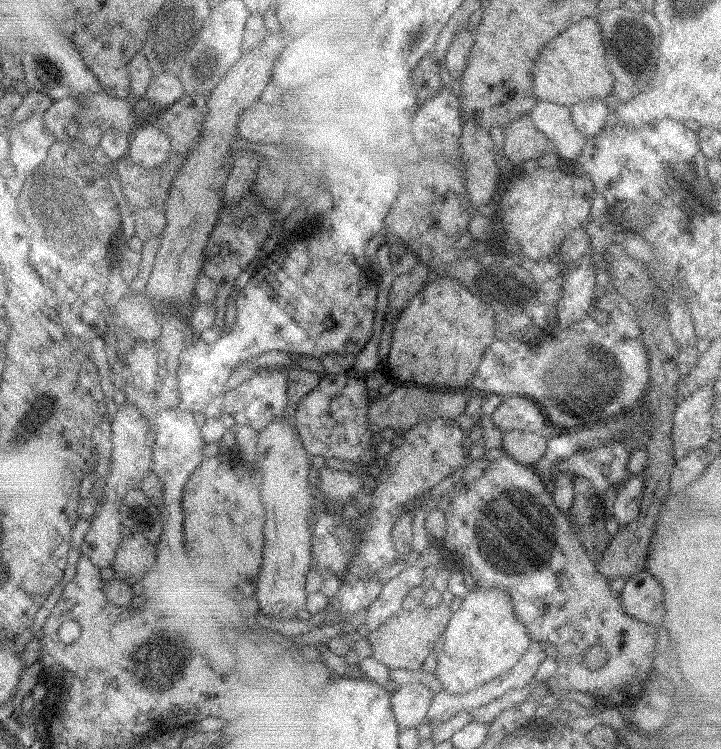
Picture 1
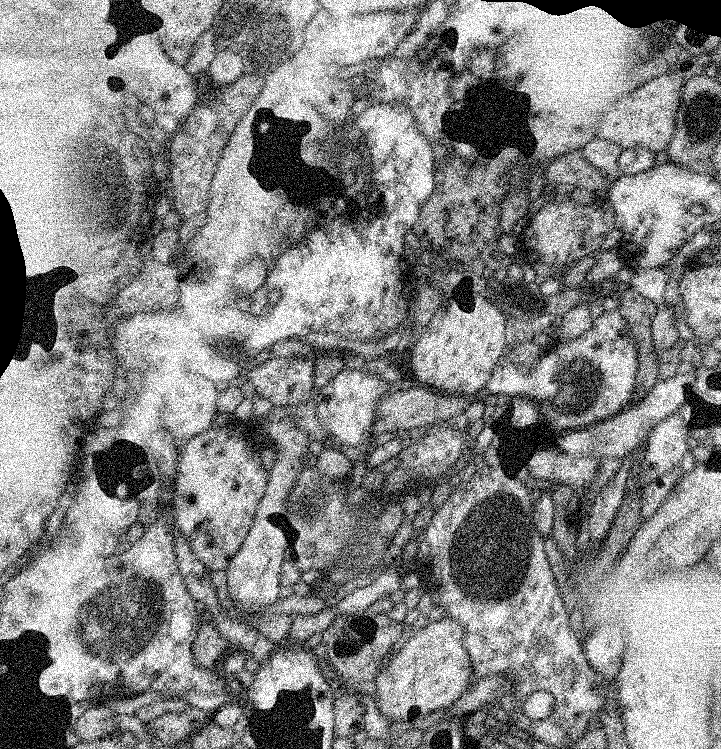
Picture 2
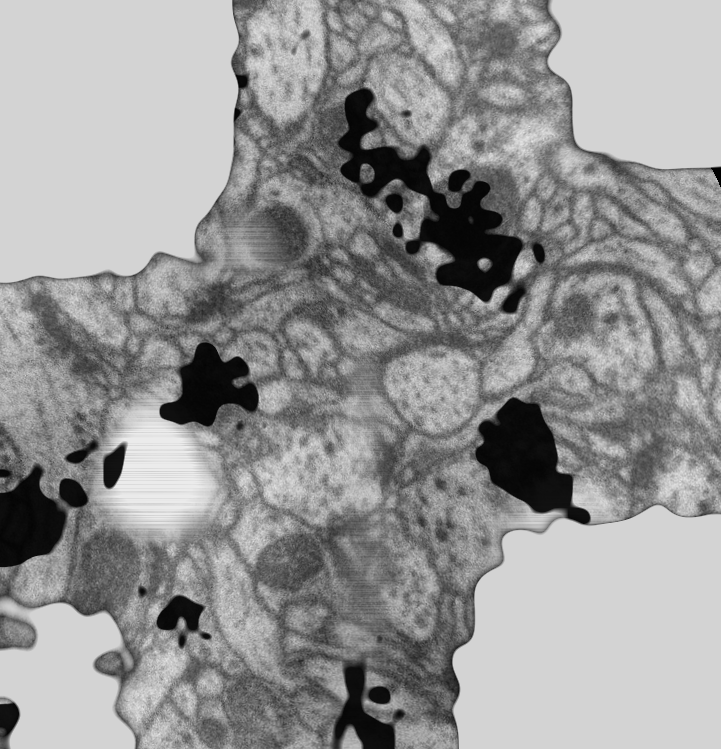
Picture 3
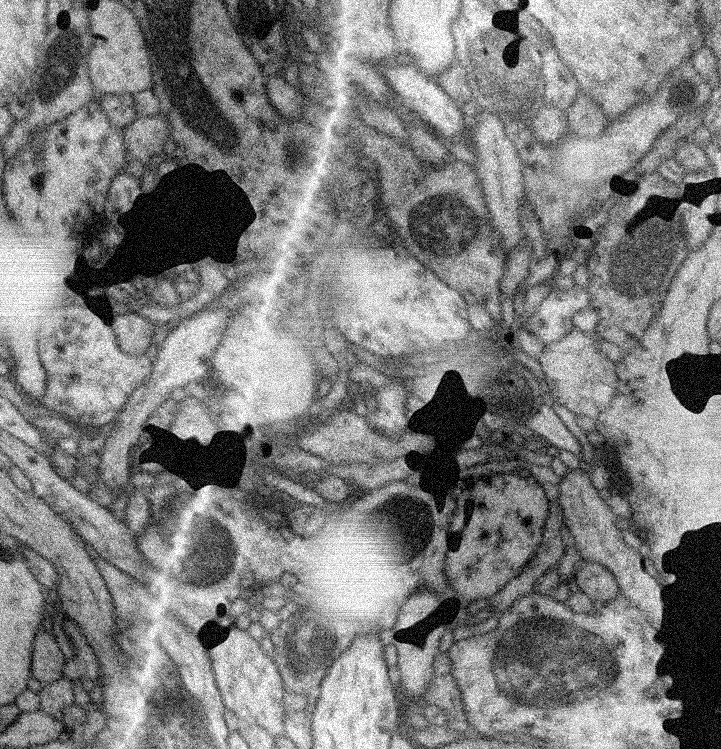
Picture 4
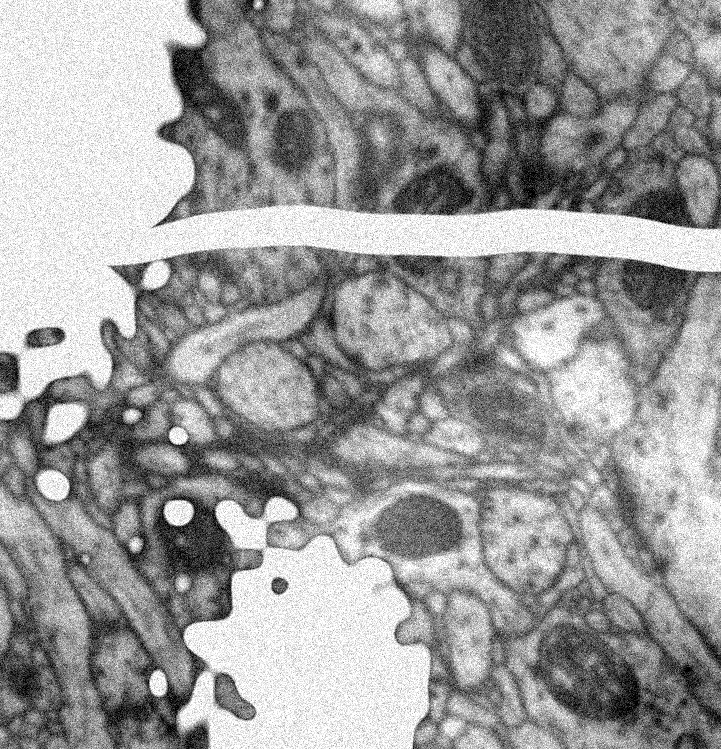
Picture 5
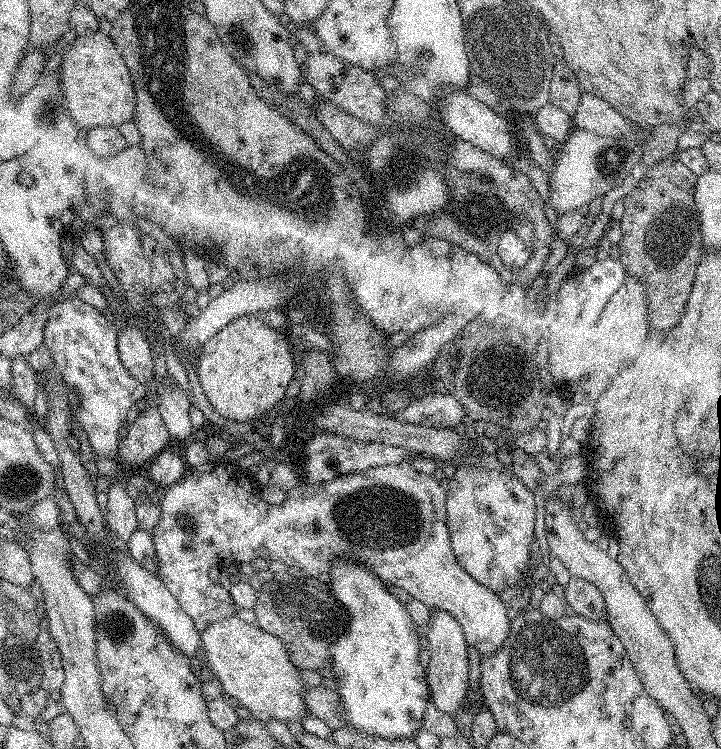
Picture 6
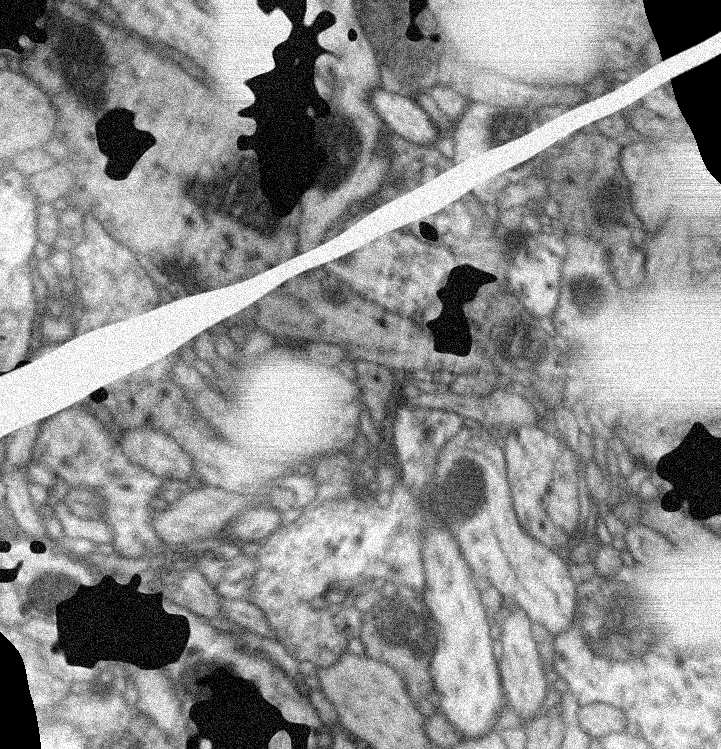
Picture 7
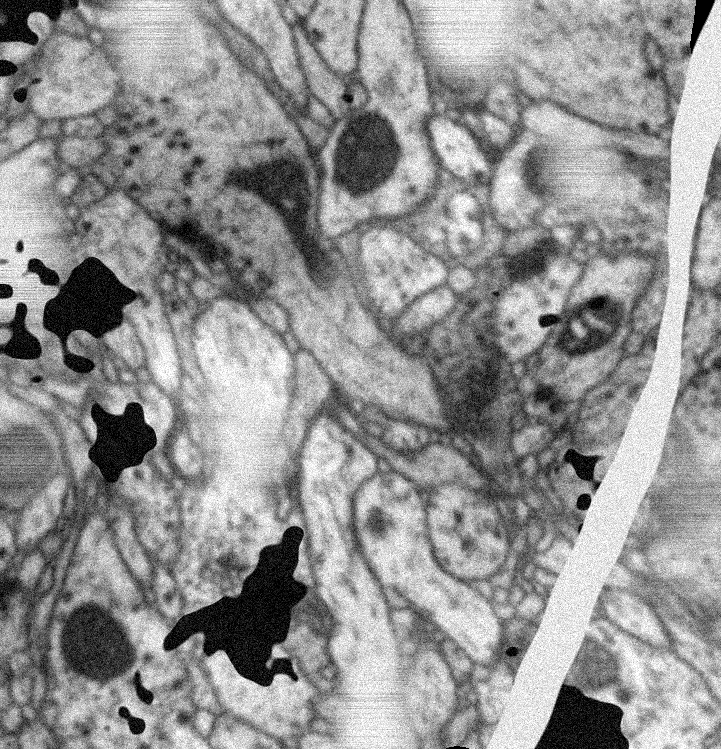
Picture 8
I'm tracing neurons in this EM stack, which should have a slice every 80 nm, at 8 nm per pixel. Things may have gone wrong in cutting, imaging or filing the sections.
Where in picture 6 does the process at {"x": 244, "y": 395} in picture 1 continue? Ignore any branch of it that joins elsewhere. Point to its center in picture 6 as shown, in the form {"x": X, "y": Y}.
{"x": 436, "y": 410}

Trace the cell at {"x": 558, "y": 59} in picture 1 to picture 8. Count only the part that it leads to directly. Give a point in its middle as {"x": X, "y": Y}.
{"x": 73, "y": 81}

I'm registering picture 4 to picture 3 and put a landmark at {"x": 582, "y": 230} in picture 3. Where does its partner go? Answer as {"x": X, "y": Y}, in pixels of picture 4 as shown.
{"x": 87, "y": 459}

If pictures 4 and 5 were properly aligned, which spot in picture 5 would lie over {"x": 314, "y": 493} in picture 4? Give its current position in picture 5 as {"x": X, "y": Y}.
{"x": 329, "y": 489}

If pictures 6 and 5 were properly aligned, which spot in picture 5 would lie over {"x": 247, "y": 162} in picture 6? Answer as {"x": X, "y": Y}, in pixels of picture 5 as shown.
{"x": 244, "y": 118}

